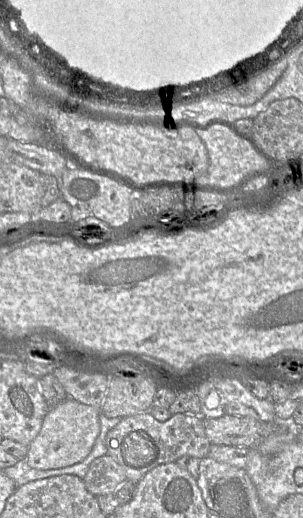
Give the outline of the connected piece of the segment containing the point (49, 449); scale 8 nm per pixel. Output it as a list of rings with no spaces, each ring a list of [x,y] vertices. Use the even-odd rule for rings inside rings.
[[[68,398],[51,406],[40,432],[28,446],[26,461],[37,470],[65,468],[82,462],[92,451],[100,433],[100,409]]]

